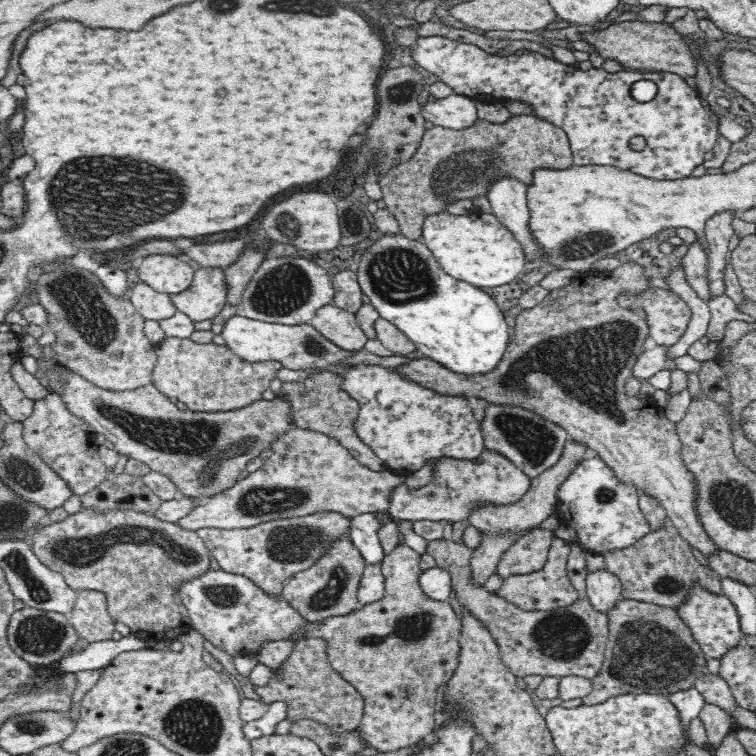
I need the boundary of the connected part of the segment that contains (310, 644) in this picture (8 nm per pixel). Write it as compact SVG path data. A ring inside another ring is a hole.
M312 638L302 639L292 645L291 653L288 653L287 659L282 661L275 669L272 669L269 681L265 685L254 685L254 692L260 697L260 701L268 708L275 703L284 703L286 711L286 720L294 723L300 720L308 719L314 722L326 723L334 733L343 733L344 731L357 730L360 724L364 700L359 691L346 682L331 666L326 653L326 639Z

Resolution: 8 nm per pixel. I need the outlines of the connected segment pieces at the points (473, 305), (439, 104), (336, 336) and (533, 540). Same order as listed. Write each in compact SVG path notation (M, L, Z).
M384 233L363 250L355 273L379 316L401 330L424 358L467 376L490 372L502 360L510 342L503 313L486 292L444 274L422 240Z
M452 93L420 105L420 115L435 125L449 129L464 129L478 118L475 101L464 95Z
M333 304L319 309L310 324L342 349L361 350L368 340L366 333L356 322L355 314Z
M536 527L521 536L503 555L497 564L496 573L508 578L515 574L532 574L540 571L548 559L549 546L554 531L546 527Z

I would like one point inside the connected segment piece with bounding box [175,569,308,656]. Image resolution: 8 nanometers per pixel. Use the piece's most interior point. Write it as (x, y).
(228, 609)

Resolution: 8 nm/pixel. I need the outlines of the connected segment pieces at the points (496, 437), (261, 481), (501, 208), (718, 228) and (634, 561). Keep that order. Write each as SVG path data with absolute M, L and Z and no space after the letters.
M488 404L484 409L482 422L479 423L479 430L486 451L506 457L530 478L556 465L563 456L564 446L570 440L568 432L562 426L514 405Z
M292 428L276 436L272 454L262 456L264 464L232 489L204 499L178 525L188 530L200 527L243 529L282 518L298 518L332 511L353 519L359 514L390 508L395 489L405 485L407 474L390 470L376 472L357 462L334 438L314 430Z
M500 176L496 182L489 186L487 198L491 204L492 213L508 228L514 232L514 236L524 246L524 254L527 261L544 258L542 250L534 250L538 247L536 239L528 234L528 208L526 208L526 184L515 180L510 176Z
M734 212L716 213L706 222L704 232L709 242L711 253L708 258L708 279L710 279L710 296L724 294L723 270L724 258L728 252L728 243L733 236L732 222Z
M672 525L651 529L634 545L608 550L602 553L602 557L607 562L607 570L618 575L621 582L621 596L624 599L636 599L663 607L676 608L692 583L702 583L710 591L722 591L721 576L718 572L700 564L694 558L688 543L684 542L676 527Z

